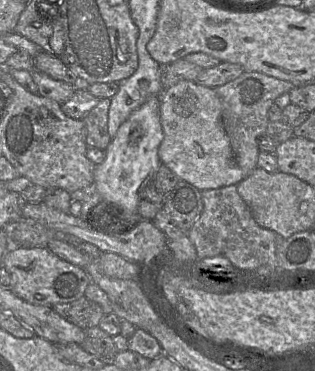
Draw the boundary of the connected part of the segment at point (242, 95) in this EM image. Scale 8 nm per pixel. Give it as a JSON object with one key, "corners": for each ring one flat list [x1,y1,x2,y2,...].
{"corners":[[244,72,235,80,213,88,222,104,222,124,229,138,235,161,244,176,258,167,258,138,266,133,268,110,275,99,289,93,294,84,259,72]]}

